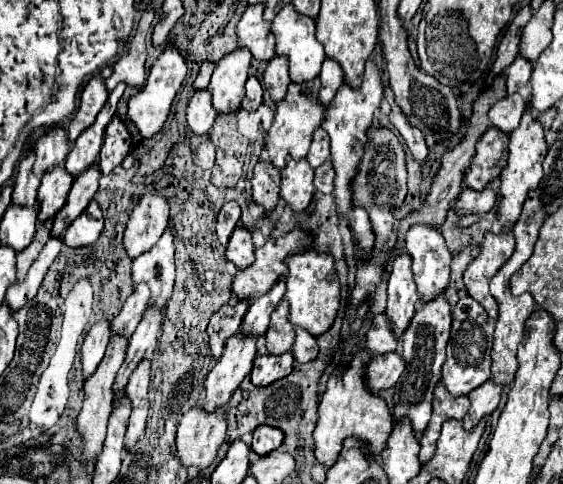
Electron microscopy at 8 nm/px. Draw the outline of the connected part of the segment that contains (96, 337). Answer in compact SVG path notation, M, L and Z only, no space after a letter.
M109 320L97 322L97 324L91 326L91 330L87 332L85 342L83 342L83 346L81 346L81 362L83 362L83 374L85 374L85 378L89 378L89 376L97 370L97 366L99 366L103 354L105 354L109 336L111 336Z

